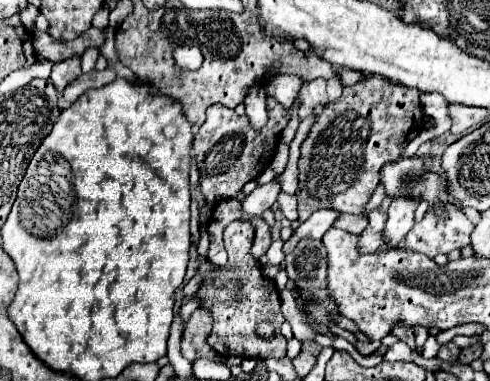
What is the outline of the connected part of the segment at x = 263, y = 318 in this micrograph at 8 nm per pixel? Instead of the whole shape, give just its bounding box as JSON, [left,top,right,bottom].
[195,221,287,359]

